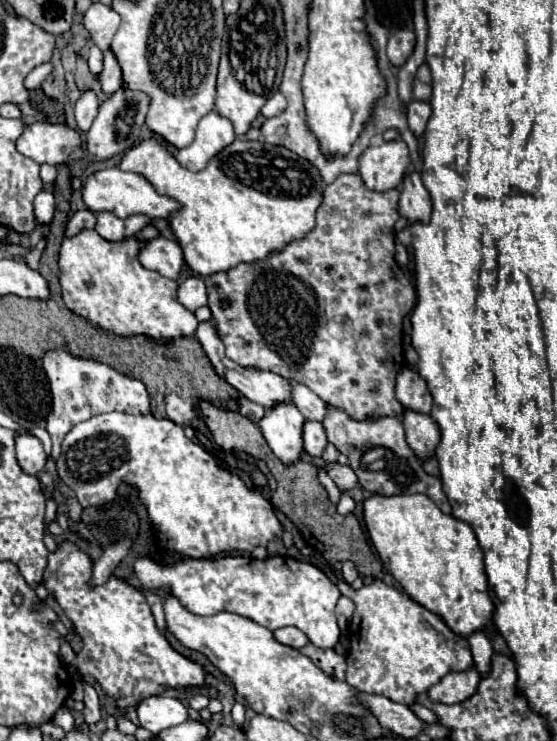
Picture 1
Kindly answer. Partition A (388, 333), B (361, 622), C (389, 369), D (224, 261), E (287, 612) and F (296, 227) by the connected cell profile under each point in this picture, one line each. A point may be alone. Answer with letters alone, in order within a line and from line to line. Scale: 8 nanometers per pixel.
A C
B
D F
E

